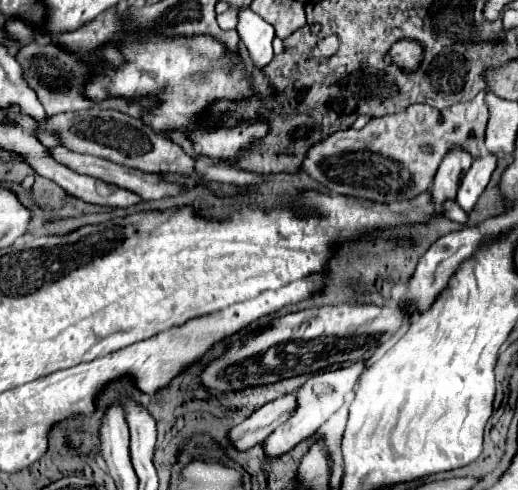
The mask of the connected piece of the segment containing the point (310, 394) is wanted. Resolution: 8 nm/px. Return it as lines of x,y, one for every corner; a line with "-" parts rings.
354,363
350,367
344,367
344,369
336,369
336,371
326,371
326,373
320,373
320,375
312,375
296,393
296,411
294,415
284,423
280,425
276,431
272,431
268,435
268,441
262,443
262,449
264,449
264,455
268,459
276,459
276,457
282,457
284,453
292,451
300,441
308,439
310,435
314,435
328,419
332,413
336,413
342,403
344,403
344,397
346,393
354,387
354,383
358,381
360,373
364,369
364,363

